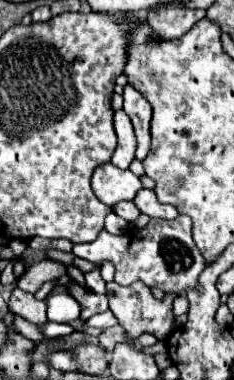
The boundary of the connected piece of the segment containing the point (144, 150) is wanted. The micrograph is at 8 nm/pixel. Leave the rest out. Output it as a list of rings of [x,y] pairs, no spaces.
[[[125,86],[123,98],[125,98],[123,110],[131,118],[135,134],[137,134],[137,160],[143,160],[143,158],[147,158],[147,154],[151,150],[151,134],[149,134],[151,106],[131,86]]]

